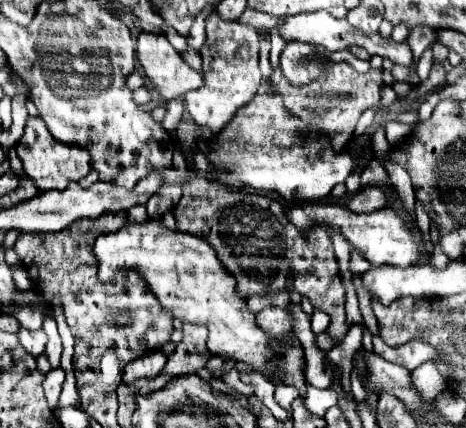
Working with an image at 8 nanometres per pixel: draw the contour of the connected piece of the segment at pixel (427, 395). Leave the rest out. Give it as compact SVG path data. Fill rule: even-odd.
M426 361L418 369L414 369L412 377L412 385L416 387L416 391L420 391L420 397L424 401L434 401L438 393L448 389L448 379L440 375L434 361Z

